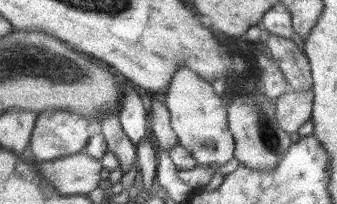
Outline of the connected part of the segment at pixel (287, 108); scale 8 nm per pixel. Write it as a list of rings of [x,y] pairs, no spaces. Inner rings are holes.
[[[312,90],[285,92],[272,100],[279,128],[288,135],[310,119]]]

